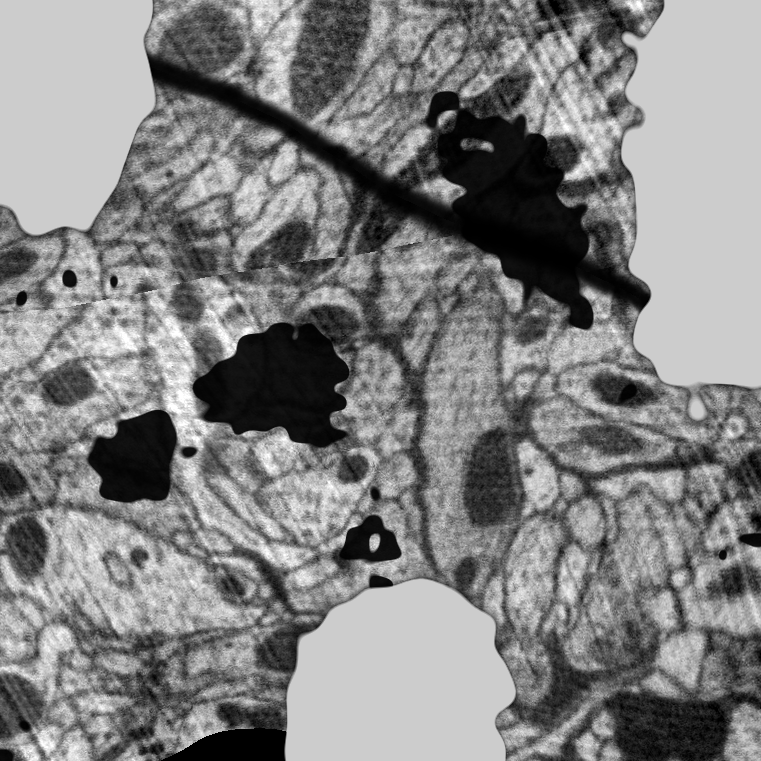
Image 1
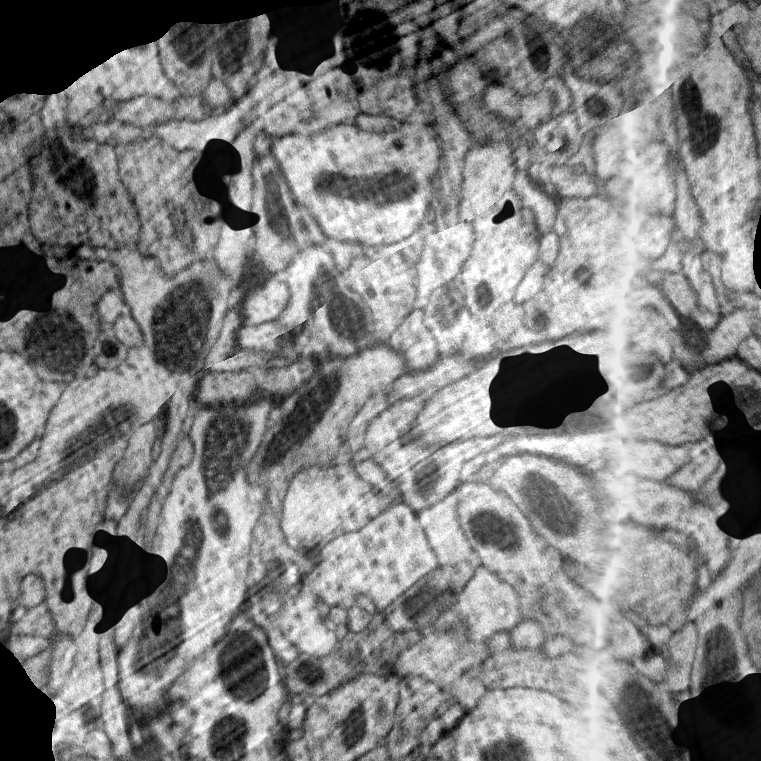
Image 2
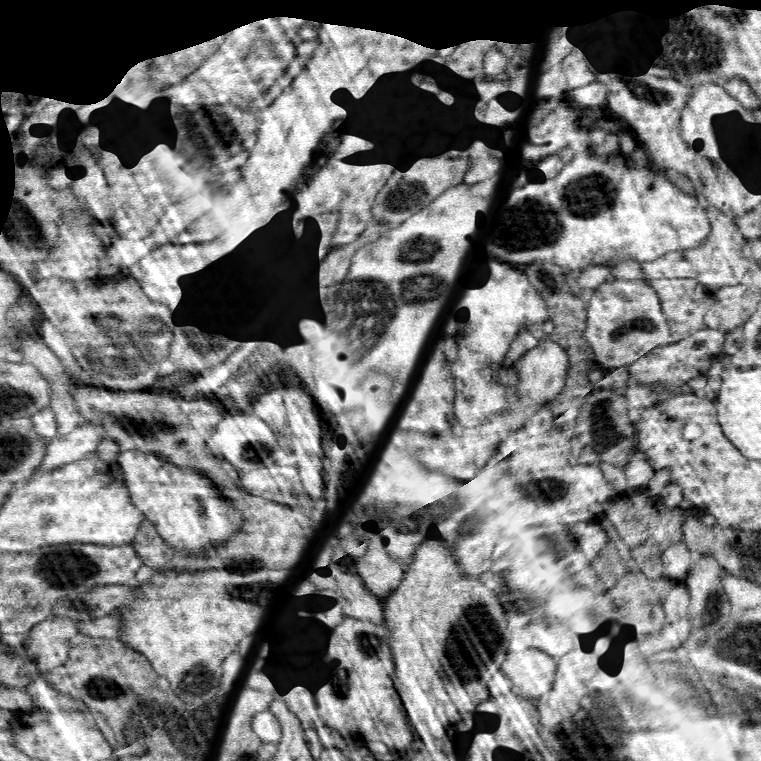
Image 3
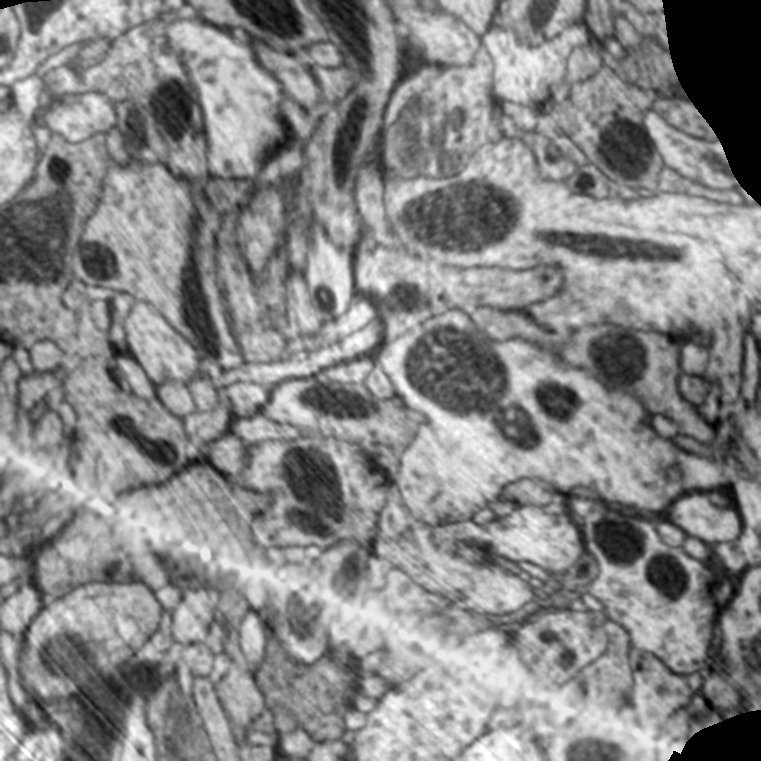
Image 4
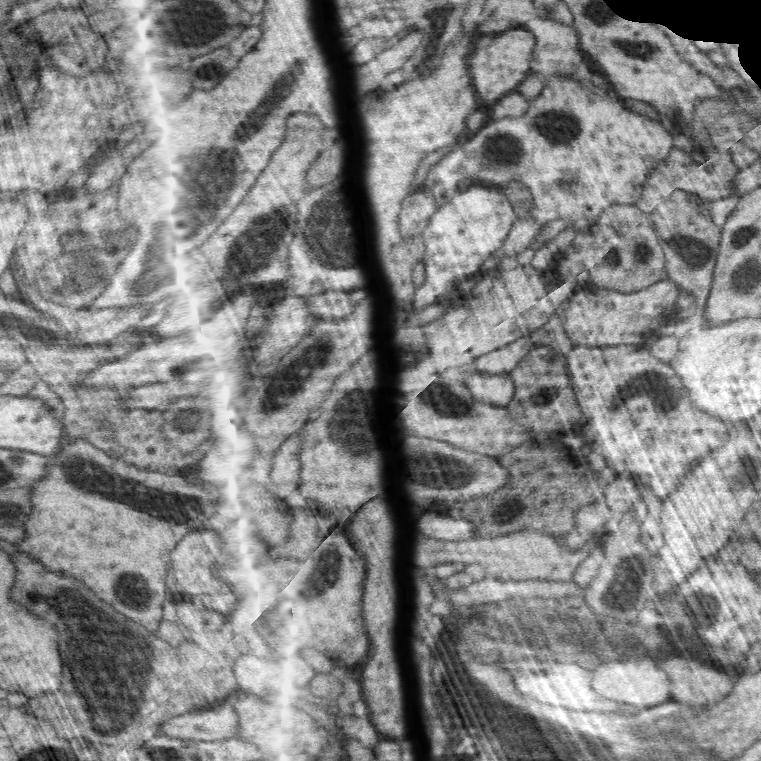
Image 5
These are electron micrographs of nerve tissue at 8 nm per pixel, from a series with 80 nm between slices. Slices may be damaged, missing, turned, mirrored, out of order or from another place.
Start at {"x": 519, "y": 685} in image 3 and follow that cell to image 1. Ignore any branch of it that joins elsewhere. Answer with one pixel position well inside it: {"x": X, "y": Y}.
{"x": 572, "y": 568}

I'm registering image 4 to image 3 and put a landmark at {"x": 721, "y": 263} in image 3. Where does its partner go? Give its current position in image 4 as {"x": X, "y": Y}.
{"x": 655, "y": 701}

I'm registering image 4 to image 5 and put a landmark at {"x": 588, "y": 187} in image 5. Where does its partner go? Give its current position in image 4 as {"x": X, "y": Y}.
{"x": 628, "y": 611}

